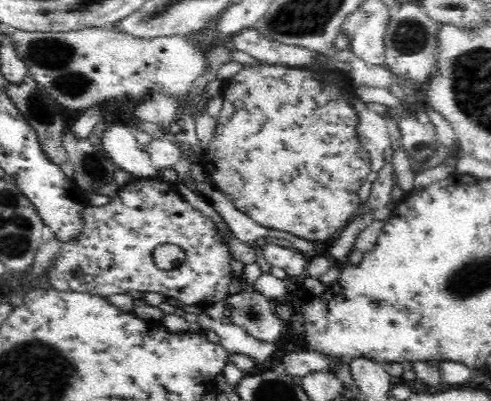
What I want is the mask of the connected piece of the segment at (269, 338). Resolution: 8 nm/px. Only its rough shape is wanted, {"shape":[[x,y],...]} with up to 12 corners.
{"shape":[[254,284],[231,294],[229,323],[277,343],[285,329],[274,302]]}

